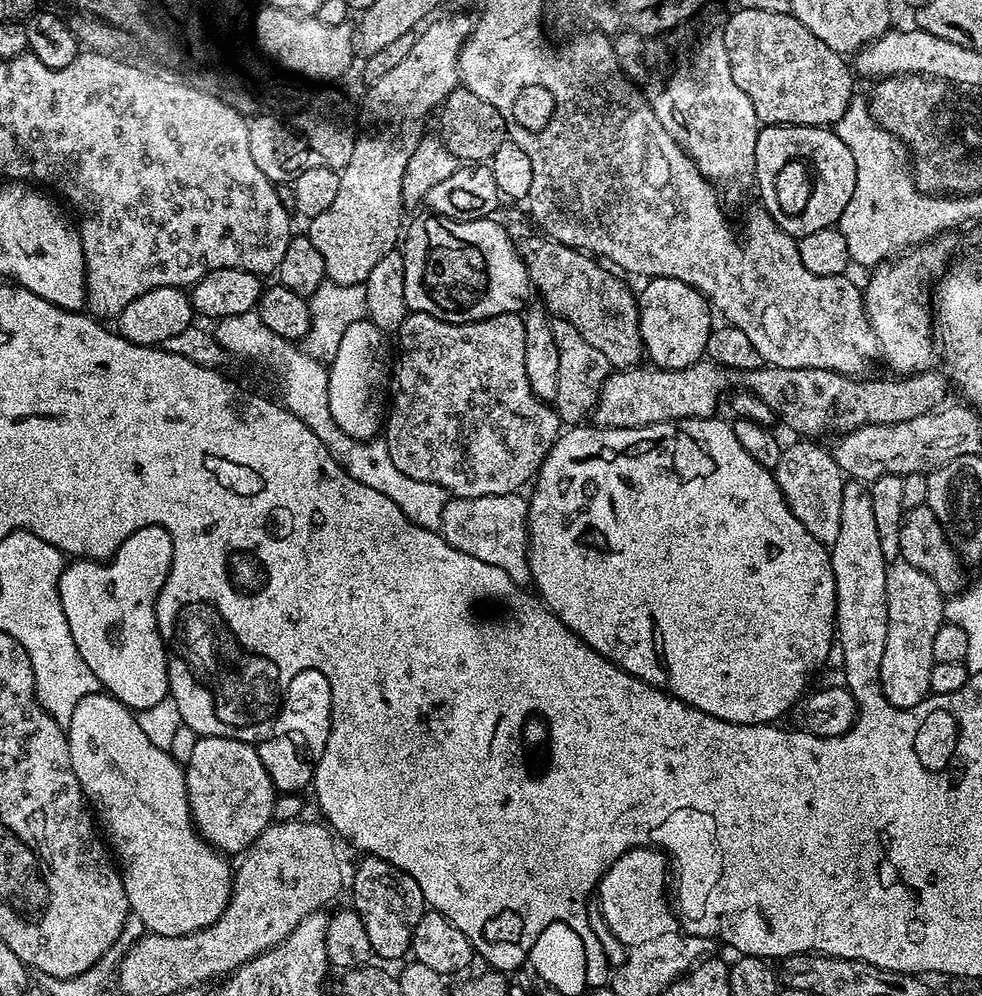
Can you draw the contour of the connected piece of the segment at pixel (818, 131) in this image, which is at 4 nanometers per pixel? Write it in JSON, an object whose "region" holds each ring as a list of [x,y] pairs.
{"region":[[[770,124],[761,127],[758,146],[754,146],[754,166],[754,184],[757,189],[760,187],[763,211],[768,212],[776,225],[786,230],[786,234],[797,238],[814,234],[814,230],[826,230],[839,225],[842,210],[846,210],[854,195],[854,157],[846,147],[846,142],[842,142],[836,131],[828,126],[815,128],[805,124]]]}

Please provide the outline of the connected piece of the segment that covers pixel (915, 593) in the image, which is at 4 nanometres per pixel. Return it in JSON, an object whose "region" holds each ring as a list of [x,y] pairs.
{"region":[[[903,558],[893,560],[886,570],[886,606],[888,607],[888,625],[886,626],[886,642],[878,653],[878,671],[880,689],[884,692],[886,702],[895,708],[913,708],[929,695],[930,670],[934,663],[934,634],[945,624],[945,593],[939,584],[934,582],[918,566],[910,566]]]}

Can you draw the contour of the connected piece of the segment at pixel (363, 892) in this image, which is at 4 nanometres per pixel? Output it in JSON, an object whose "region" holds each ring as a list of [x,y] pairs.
{"region":[[[365,855],[363,859],[357,866],[356,873],[350,876],[351,907],[355,908],[358,918],[362,918],[366,926],[373,957],[403,961],[403,956],[409,955],[412,946],[414,926],[418,926],[426,911],[424,895],[422,890],[418,890],[418,882],[414,882],[410,874],[398,870],[398,866],[377,856]]]}

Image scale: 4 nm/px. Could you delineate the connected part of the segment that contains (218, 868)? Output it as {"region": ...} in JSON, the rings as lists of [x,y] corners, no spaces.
{"region":[[[89,698],[78,702],[78,706],[74,710],[74,718],[70,718],[70,722],[66,725],[68,749],[70,750],[70,762],[74,766],[78,782],[84,787],[84,799],[88,801],[99,827],[118,861],[119,871],[124,877],[124,889],[131,915],[135,919],[137,916],[148,927],[145,929],[153,936],[185,936],[186,934],[201,932],[204,928],[209,928],[214,922],[218,922],[218,918],[226,910],[228,900],[232,896],[233,865],[228,865],[229,857],[227,855],[221,854],[208,841],[202,839],[196,830],[196,825],[192,823],[192,811],[188,805],[188,781],[182,778],[181,765],[175,763],[172,757],[166,754],[165,749],[156,748],[154,742],[150,742],[146,738],[146,734],[140,732],[139,723],[134,722],[133,709],[125,708],[122,702],[111,698],[100,699]]]}

